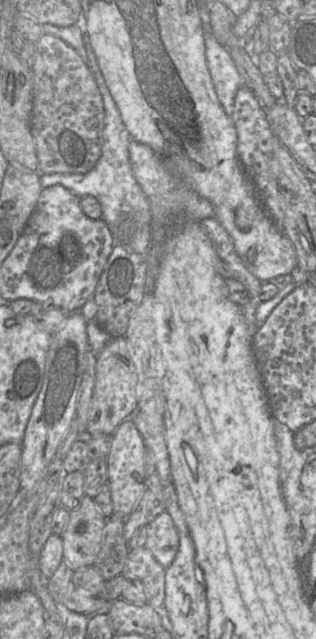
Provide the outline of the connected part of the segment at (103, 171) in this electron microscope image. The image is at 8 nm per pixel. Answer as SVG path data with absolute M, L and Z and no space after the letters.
M85 34L84 45L88 57L88 67L93 73L102 96L105 111L101 156L94 168L87 173L40 174L41 186L42 188L47 188L61 185L79 198L87 195L95 197L101 205L101 219L111 231L114 243L125 245L126 248L137 254L146 255L151 243L150 206L132 171L129 156L129 144L132 138L122 121L120 112L97 64L95 53Z

